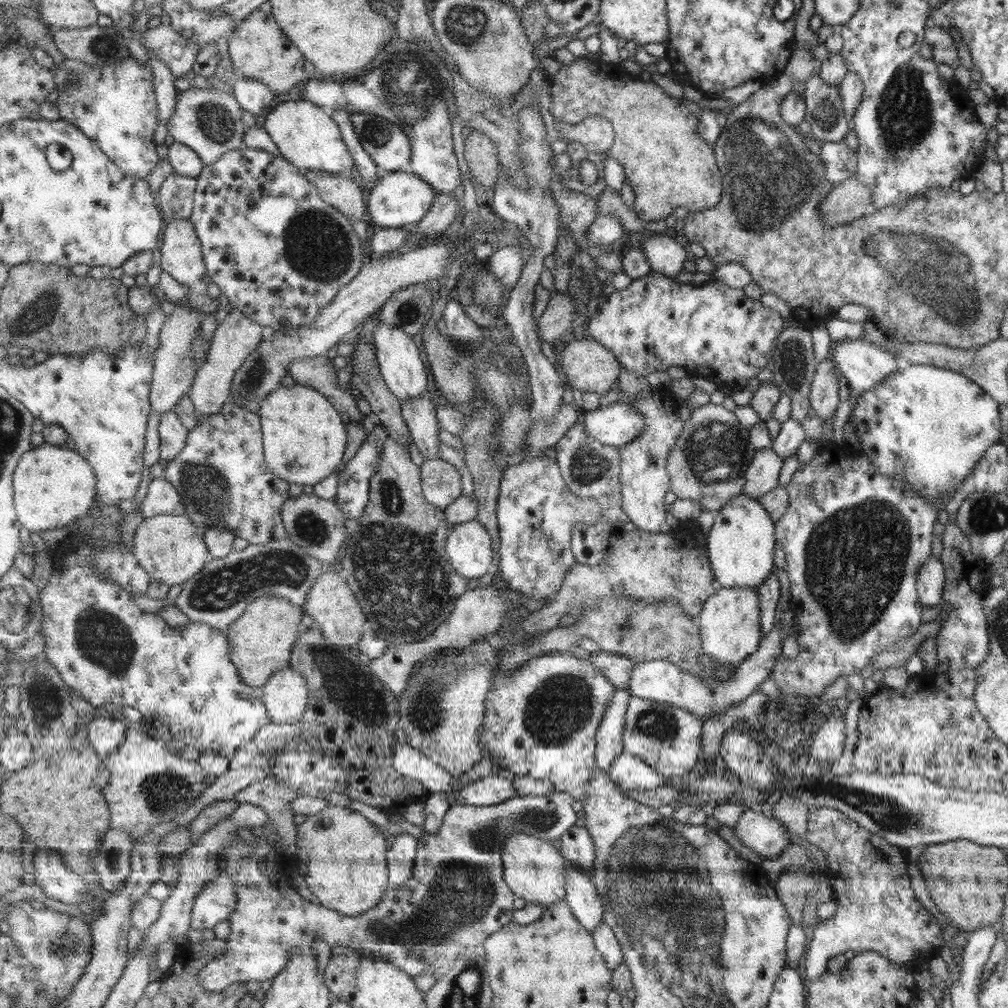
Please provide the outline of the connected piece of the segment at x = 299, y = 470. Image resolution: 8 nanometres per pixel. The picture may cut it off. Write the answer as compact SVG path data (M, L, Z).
M295 383L289 388L278 388L259 402L264 436L264 453L271 470L291 484L318 485L321 480L338 472L346 456L348 425L345 425L338 408L322 393L311 387Z

